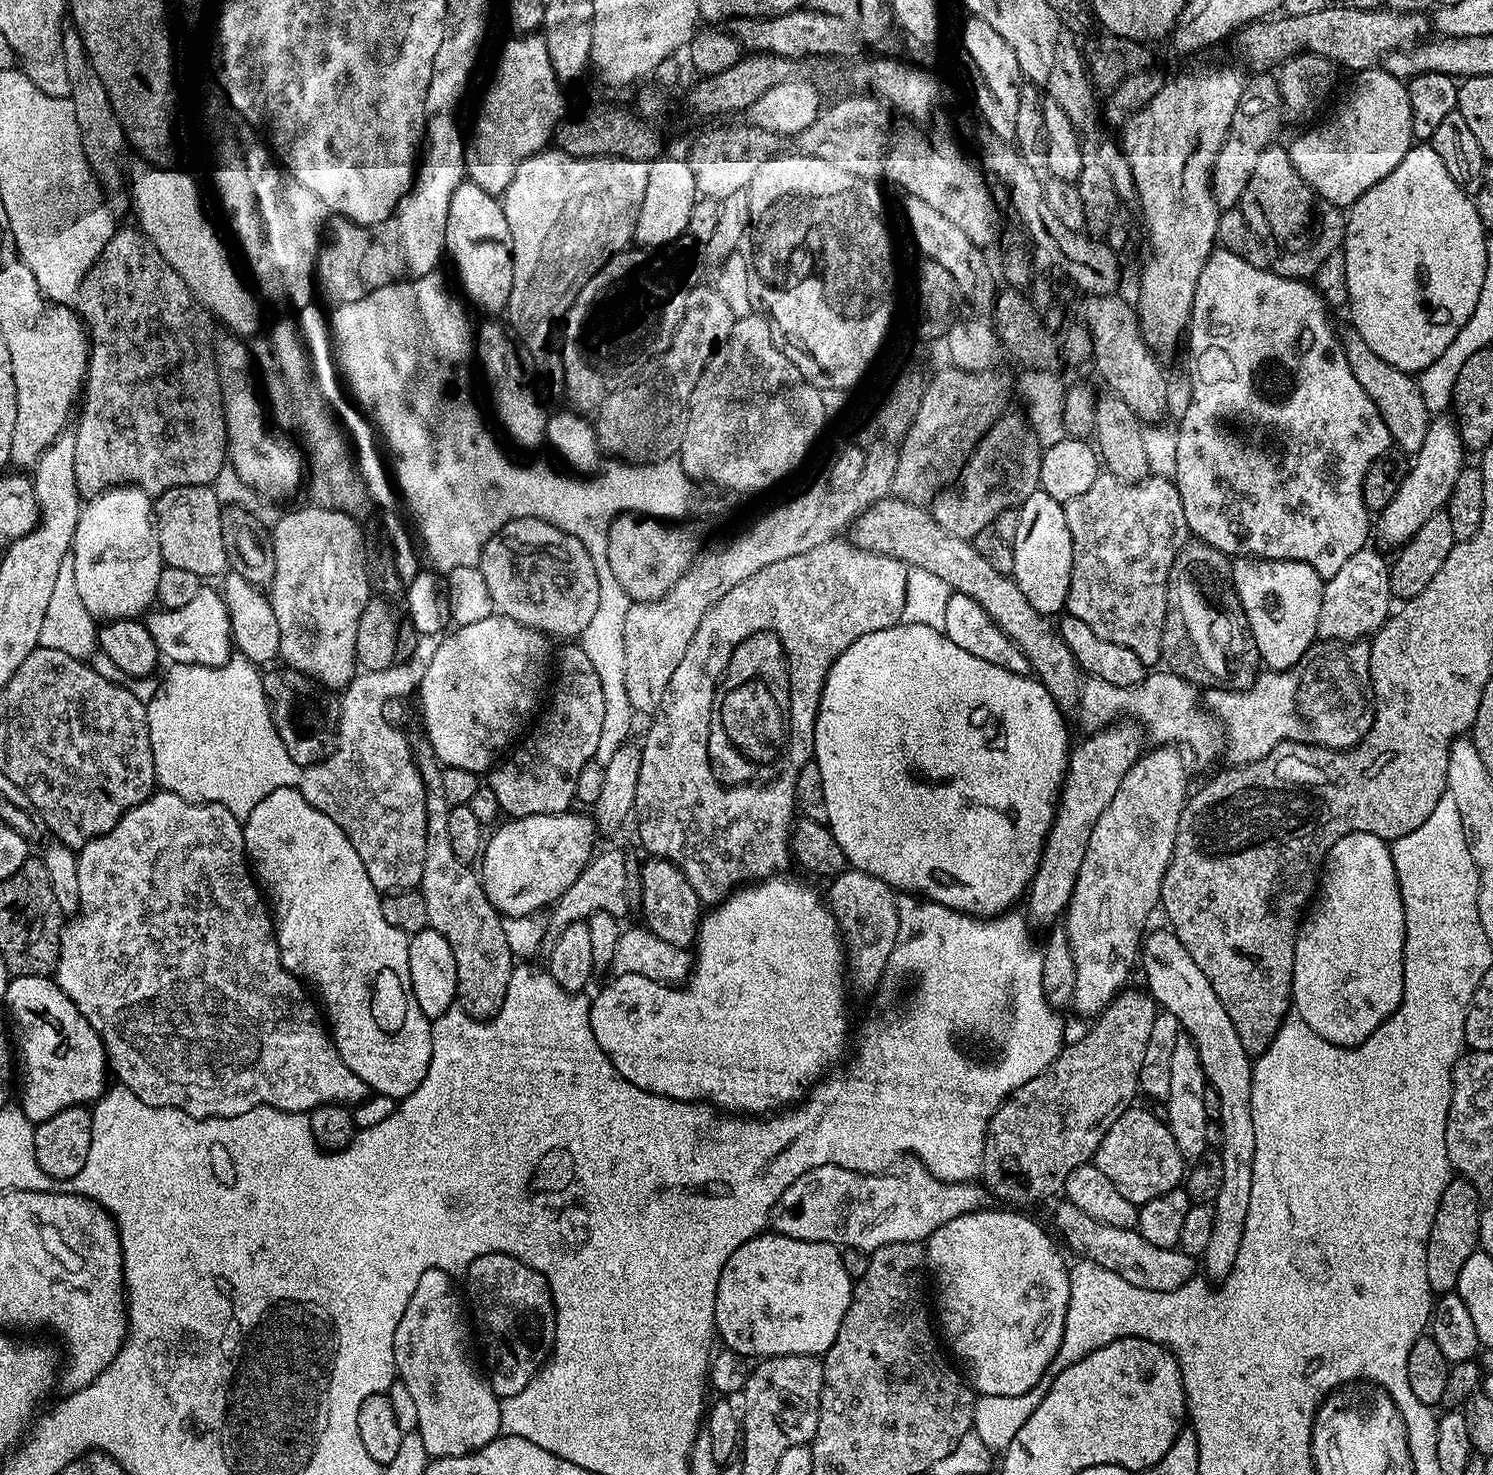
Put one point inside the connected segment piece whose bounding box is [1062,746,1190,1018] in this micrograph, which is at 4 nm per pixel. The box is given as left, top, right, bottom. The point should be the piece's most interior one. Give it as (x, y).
(1131, 847)

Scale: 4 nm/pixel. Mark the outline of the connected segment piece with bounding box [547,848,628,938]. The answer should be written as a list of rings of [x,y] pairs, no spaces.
[[[616,848],[609,852],[597,851],[582,874],[578,874],[574,886],[558,897],[551,912],[552,916],[547,921],[548,936],[552,938],[560,937],[568,926],[587,921],[596,912],[608,912],[611,916],[624,918],[628,912],[628,866],[623,854]]]

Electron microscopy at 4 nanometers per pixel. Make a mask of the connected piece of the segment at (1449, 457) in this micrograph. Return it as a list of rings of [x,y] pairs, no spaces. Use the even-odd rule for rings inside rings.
[[[1436,414],[1429,419],[1428,430],[1426,432],[1426,442],[1422,444],[1422,450],[1415,453],[1414,463],[1408,469],[1408,475],[1399,481],[1394,498],[1382,509],[1374,520],[1374,536],[1381,540],[1386,547],[1391,550],[1399,549],[1408,543],[1408,539],[1414,535],[1436,512],[1441,511],[1447,505],[1450,494],[1454,490],[1454,482],[1458,482],[1461,470],[1466,466],[1466,449],[1461,442],[1459,423],[1451,415]]]

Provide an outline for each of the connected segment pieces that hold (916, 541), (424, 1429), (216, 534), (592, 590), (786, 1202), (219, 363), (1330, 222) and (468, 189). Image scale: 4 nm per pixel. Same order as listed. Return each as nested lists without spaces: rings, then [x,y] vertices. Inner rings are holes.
[[[889,494],[882,500],[875,500],[868,505],[851,521],[852,540],[864,552],[873,552],[876,558],[891,558],[909,569],[921,568],[928,573],[935,574],[942,578],[942,581],[949,584],[952,590],[962,592],[974,598],[982,610],[1011,640],[1026,654],[1026,658],[1032,663],[1032,672],[1035,679],[1042,685],[1045,693],[1051,696],[1055,704],[1061,710],[1075,709],[1080,703],[1080,691],[1082,689],[1082,669],[1077,664],[1074,654],[1066,646],[1066,642],[1060,636],[1057,625],[1047,616],[1040,616],[1030,602],[1026,602],[1026,594],[1016,585],[1015,579],[1009,574],[999,572],[987,561],[987,559],[977,550],[972,540],[963,540],[950,530],[942,530],[938,522],[933,518],[931,511],[927,507],[910,500],[901,500],[895,495]]]
[[[431,1268],[426,1270],[426,1274],[422,1274],[422,1278],[418,1278],[418,1282],[414,1286],[414,1294],[410,1298],[410,1302],[406,1306],[406,1310],[402,1314],[402,1322],[398,1322],[398,1330],[394,1330],[394,1358],[396,1359],[396,1371],[398,1373],[399,1383],[406,1386],[406,1390],[410,1390],[410,1395],[414,1397],[414,1402],[418,1405],[418,1431],[422,1442],[426,1442],[426,1450],[429,1457],[439,1458],[441,1456],[465,1456],[471,1452],[476,1452],[482,1446],[486,1446],[491,1440],[501,1435],[500,1431],[500,1401],[501,1397],[494,1394],[494,1390],[488,1384],[485,1373],[476,1369],[476,1364],[472,1361],[472,1356],[468,1353],[468,1332],[470,1336],[470,1320],[466,1315],[466,1308],[460,1305],[460,1296],[456,1293],[456,1288],[452,1285],[453,1277],[449,1273]]]
[[[207,484],[171,488],[158,497],[158,523],[156,526],[156,541],[160,547],[160,559],[167,567],[178,570],[188,570],[190,574],[201,578],[207,576],[223,577],[229,571],[226,554],[222,546],[222,530],[220,517],[222,505],[216,497],[215,487]]]
[[[520,516],[498,529],[486,542],[478,568],[486,578],[490,598],[499,615],[514,618],[514,622],[534,628],[549,637],[579,637],[586,630],[586,626],[590,626],[594,610],[598,610],[598,574],[594,574],[594,562],[586,546],[578,538],[550,522],[539,520],[537,516]]]
[[[912,1158],[900,1173],[889,1170],[883,1174],[878,1172],[855,1172],[846,1170],[837,1164],[818,1166],[802,1178],[798,1178],[782,1194],[780,1203],[774,1212],[775,1231],[790,1238],[798,1238],[806,1242],[822,1242],[835,1244],[841,1249],[860,1248],[871,1253],[874,1248],[881,1248],[890,1242],[927,1241],[946,1222],[958,1218],[963,1212],[979,1212],[990,1200],[989,1193],[979,1183],[945,1184],[919,1160]]]
[[[228,334],[228,337],[221,344],[219,341],[214,348],[216,369],[220,371],[220,389],[224,395],[228,460],[240,481],[257,497],[265,496],[268,500],[288,500],[305,483],[306,456],[295,443],[292,445],[290,441],[283,440],[288,438],[268,432],[270,420],[266,415],[257,381],[255,384],[251,374],[247,372],[248,360],[250,364],[250,348],[249,345],[247,348],[244,344],[247,343],[243,339]]]
[[[1287,147],[1267,148],[1238,207],[1246,222],[1250,222],[1250,230],[1268,247],[1271,271],[1291,280],[1308,280],[1315,277],[1326,258],[1341,251],[1346,216],[1343,211],[1316,200],[1297,179],[1298,175]]]
[[[471,182],[460,184],[450,200],[444,247],[450,253],[450,260],[452,256],[452,264],[464,287],[463,295],[467,303],[473,309],[476,307],[488,312],[484,314],[503,313],[508,307],[510,290],[514,286],[512,239],[503,203],[497,197],[486,194],[482,186]]]

